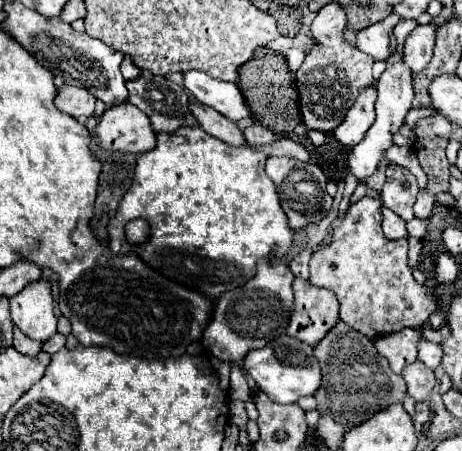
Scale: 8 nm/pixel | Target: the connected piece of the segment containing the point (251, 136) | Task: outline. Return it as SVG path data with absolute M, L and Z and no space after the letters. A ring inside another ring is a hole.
M256 122L254 126L250 126L250 128L246 128L246 130L244 130L244 136L246 136L246 142L248 142L250 146L272 144L272 142L276 140L274 132L268 130L268 128L264 128L264 126L260 126L258 122Z

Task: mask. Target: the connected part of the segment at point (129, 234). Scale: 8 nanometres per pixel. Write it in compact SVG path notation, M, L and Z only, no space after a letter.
M140 218L140 220L130 220L124 228L124 234L126 234L126 242L132 244L132 246L138 246L138 244L144 244L150 236L150 224Z

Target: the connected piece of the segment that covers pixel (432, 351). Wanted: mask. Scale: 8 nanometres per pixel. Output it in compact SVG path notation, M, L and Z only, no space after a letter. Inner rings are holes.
M420 340L418 344L418 358L430 368L430 370L436 370L440 360L442 360L442 346L440 344L434 344L434 342L428 342L428 340Z

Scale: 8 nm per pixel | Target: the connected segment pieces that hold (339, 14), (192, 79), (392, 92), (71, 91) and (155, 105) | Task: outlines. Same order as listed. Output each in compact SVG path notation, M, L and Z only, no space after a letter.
M336 4L324 6L316 14L316 20L312 24L312 32L316 36L316 48L308 52L302 68L296 72L296 88L300 92L302 118L304 124L312 130L332 132L336 126L340 126L344 114L348 112L348 106L352 106L356 94L360 92L360 86L368 86L374 82L372 78L374 58L350 46L342 38L344 30L346 30L344 10L340 10L340 6Z
M190 70L188 74L184 74L184 86L190 90L190 94L194 94L198 102L212 106L234 122L250 116L250 110L236 82L224 82L218 78L210 78L204 72Z
M404 60L388 66L384 70L384 74L378 78L376 82L378 88L378 100L376 100L376 122L372 124L372 128L366 132L364 140L360 144L356 144L348 156L348 168L356 178L368 178L370 174L374 174L378 162L384 158L382 152L392 146L392 136L398 132L400 124L404 122L408 110L412 108L412 70L404 64Z
M64 84L58 90L56 106L62 112L68 112L70 116L74 116L78 120L86 120L86 118L90 118L94 114L94 96L84 88Z
M160 76L160 78L136 78L132 82L128 82L128 92L130 98L128 102L138 106L142 112L148 114L152 128L156 132L176 132L182 126L196 126L196 118L190 112L190 94L182 84L176 84L174 80Z

